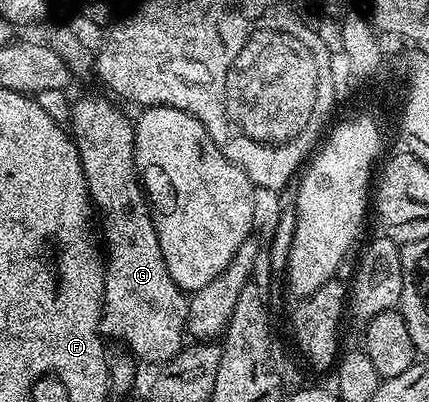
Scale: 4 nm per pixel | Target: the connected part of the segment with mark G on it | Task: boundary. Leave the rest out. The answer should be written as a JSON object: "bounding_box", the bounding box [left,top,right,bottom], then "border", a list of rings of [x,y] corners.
{"bounding_box":[69,96,188,362],"border":[[[83,96],[71,108],[71,128],[69,124],[69,132],[75,142],[75,148],[79,152],[79,161],[83,167],[85,174],[85,182],[87,183],[87,194],[91,198],[94,211],[97,213],[97,220],[103,223],[103,240],[107,243],[107,252],[105,248],[105,271],[103,274],[103,317],[99,323],[99,331],[103,333],[108,341],[120,340],[125,347],[128,348],[132,357],[140,356],[143,360],[159,360],[158,362],[166,362],[172,360],[177,355],[179,349],[185,344],[185,329],[187,327],[187,302],[188,297],[183,289],[179,288],[171,278],[169,272],[165,270],[165,260],[161,254],[161,244],[157,238],[157,230],[155,229],[155,218],[151,214],[151,206],[147,203],[146,195],[139,178],[139,169],[135,166],[135,126],[132,117],[127,117],[118,103],[110,104],[106,100],[108,97],[103,96]]]}

